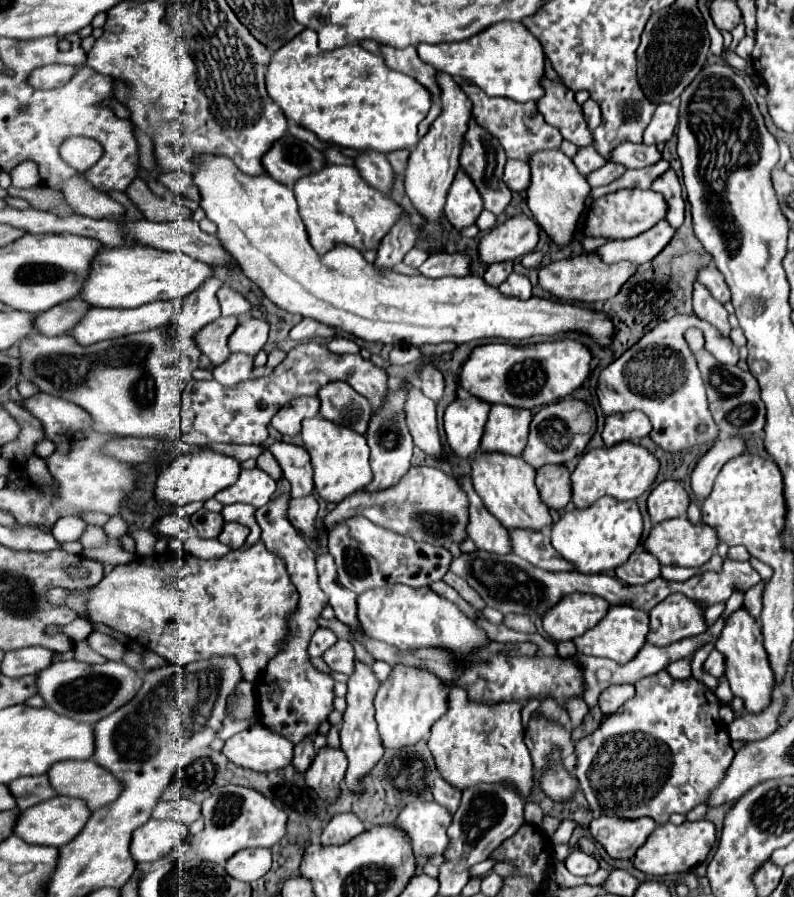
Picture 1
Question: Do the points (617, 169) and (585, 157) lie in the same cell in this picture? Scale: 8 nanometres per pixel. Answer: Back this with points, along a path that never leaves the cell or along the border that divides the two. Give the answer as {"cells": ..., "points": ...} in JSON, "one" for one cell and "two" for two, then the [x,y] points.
{"cells":"two","points":[[585,175],[589,175],[591,172],[597,171],[599,168],[601,168],[601,166],[604,166],[606,164],[607,160]]}

